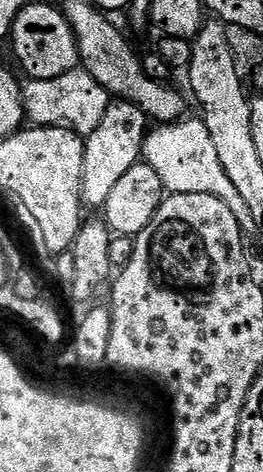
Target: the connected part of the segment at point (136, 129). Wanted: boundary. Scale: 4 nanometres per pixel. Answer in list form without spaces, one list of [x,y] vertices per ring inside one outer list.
[[[121,97],[111,100],[102,121],[85,140],[81,202],[87,208],[103,208],[119,178],[141,160],[149,127],[147,115],[136,103]]]

